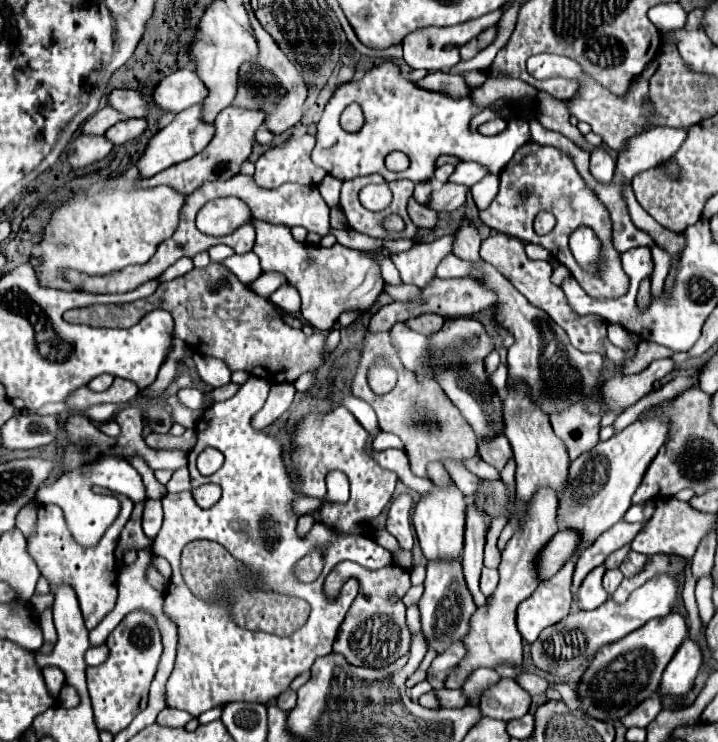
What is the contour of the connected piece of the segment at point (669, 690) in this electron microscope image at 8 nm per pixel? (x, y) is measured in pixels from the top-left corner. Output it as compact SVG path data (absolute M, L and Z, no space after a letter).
M689 638L681 644L673 660L667 664L663 672L663 680L659 684L661 696L681 696L693 688L693 680L701 668L701 650Z

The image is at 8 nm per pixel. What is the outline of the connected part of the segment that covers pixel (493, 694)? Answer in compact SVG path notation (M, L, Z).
M501 678L497 684L489 688L487 694L481 696L479 710L481 716L509 722L527 714L529 704L531 704L529 692L525 692L513 678Z

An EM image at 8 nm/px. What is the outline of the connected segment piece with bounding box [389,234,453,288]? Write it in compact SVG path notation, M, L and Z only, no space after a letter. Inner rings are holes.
M453 234L443 236L429 244L415 242L415 246L411 250L391 254L389 258L393 260L395 268L399 270L403 284L415 284L415 286L423 288L423 284L427 284L435 276L437 262L443 256L447 256L447 252L451 252L451 246L453 246Z

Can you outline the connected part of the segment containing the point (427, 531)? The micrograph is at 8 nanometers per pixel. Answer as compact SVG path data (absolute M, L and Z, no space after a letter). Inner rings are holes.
M451 482L449 486L437 486L433 484L433 490L419 498L419 502L413 508L413 526L419 536L421 550L427 560L439 560L439 558L455 558L463 550L463 532L465 532L465 496L461 490Z

